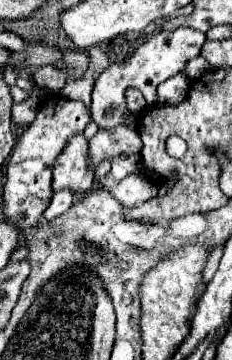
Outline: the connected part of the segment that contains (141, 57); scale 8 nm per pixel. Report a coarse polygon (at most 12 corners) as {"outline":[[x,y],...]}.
{"outline":[[192,28],[152,34],[94,84],[98,128],[124,124],[126,88],[156,86],[200,56]]}

